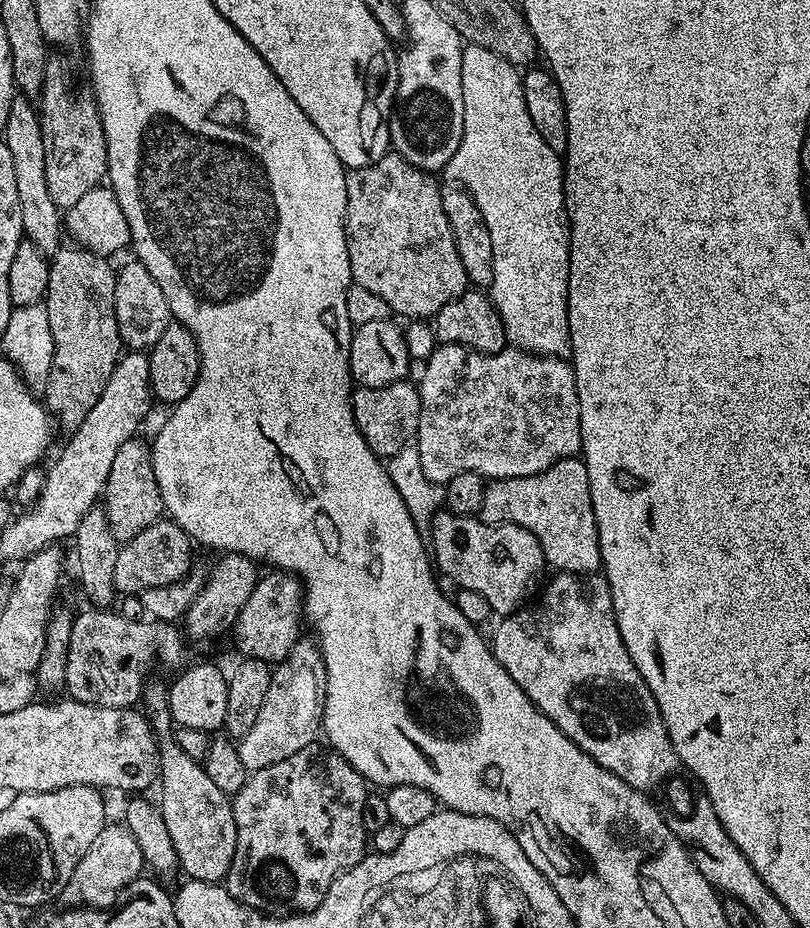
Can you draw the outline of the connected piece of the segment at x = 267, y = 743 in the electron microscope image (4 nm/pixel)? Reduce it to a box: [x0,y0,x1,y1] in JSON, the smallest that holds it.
[239,639,324,773]

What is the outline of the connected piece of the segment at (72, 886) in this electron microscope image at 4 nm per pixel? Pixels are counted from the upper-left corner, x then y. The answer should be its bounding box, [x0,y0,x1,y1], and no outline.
[62,823,145,909]

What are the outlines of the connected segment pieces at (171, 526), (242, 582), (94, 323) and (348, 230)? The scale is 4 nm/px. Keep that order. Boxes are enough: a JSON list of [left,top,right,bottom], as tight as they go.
[[114,518,194,594],[182,552,258,641],[42,246,122,433],[344,154,469,317]]

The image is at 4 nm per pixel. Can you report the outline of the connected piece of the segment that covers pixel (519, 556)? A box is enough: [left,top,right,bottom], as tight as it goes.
[430,510,546,614]

